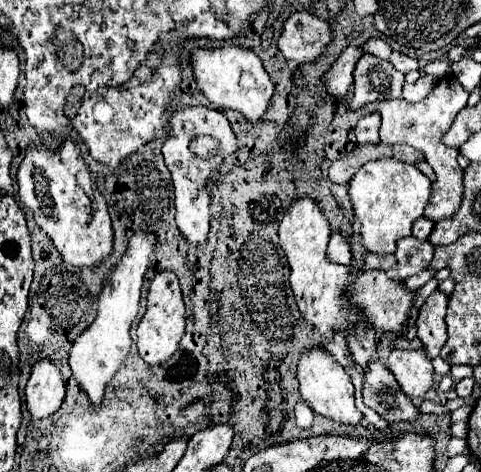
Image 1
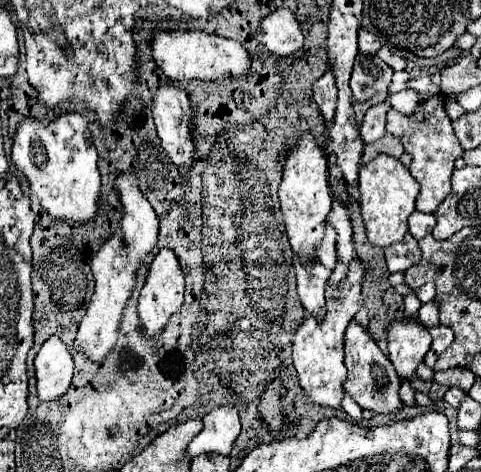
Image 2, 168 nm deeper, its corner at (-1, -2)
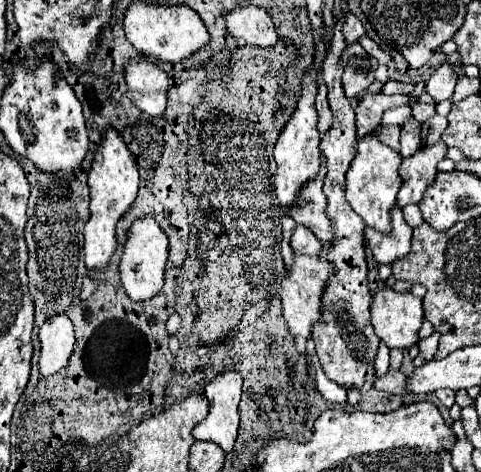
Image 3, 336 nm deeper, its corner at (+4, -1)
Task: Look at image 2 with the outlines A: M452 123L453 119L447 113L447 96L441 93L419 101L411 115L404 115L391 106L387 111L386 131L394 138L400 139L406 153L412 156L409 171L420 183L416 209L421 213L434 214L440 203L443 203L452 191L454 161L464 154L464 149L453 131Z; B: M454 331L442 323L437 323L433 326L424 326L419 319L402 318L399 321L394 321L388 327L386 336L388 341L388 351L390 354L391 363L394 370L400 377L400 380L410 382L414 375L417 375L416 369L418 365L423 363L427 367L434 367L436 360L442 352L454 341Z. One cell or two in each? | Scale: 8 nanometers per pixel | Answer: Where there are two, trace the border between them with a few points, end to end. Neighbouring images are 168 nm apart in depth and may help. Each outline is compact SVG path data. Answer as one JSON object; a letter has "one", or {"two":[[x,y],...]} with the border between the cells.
{"A":"one","B":{"two":[[425,326],[424,329],[429,334],[431,341],[423,357],[423,363]]}}

